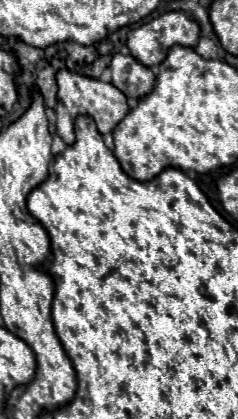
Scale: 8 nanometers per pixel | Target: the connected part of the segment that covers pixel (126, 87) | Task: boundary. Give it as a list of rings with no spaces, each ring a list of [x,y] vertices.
[[[116,54],[110,64],[112,84],[132,100],[140,100],[140,96],[148,96],[152,92],[152,84],[156,84],[156,76],[150,68],[142,66],[134,56]]]

